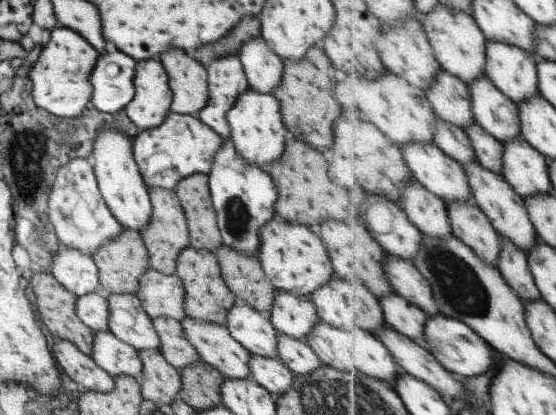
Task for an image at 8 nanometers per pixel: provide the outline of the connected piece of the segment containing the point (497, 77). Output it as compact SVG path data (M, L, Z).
M502 41L486 43L486 75L517 104L539 95L539 57L518 45Z

